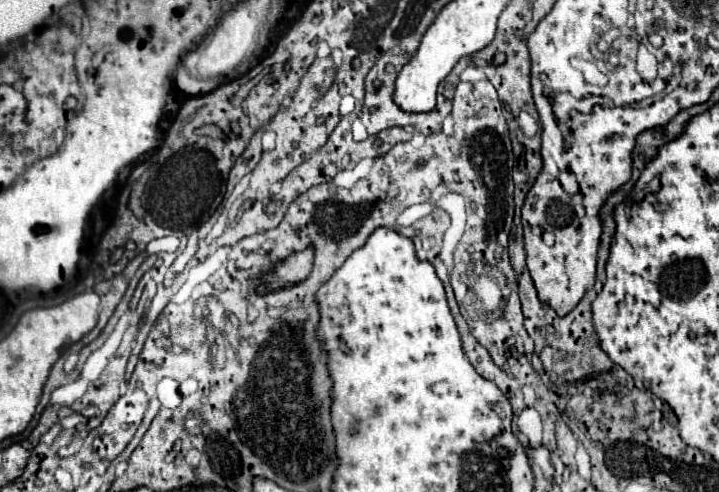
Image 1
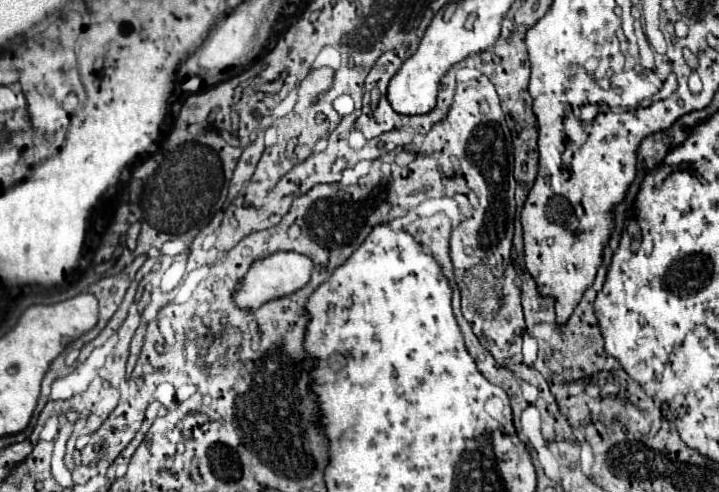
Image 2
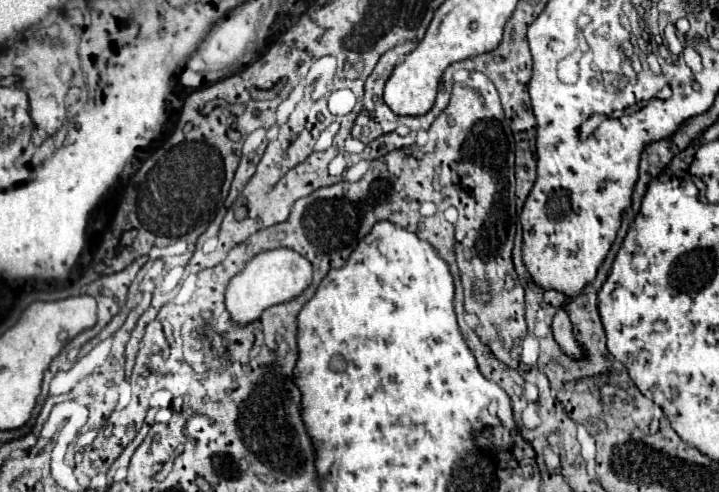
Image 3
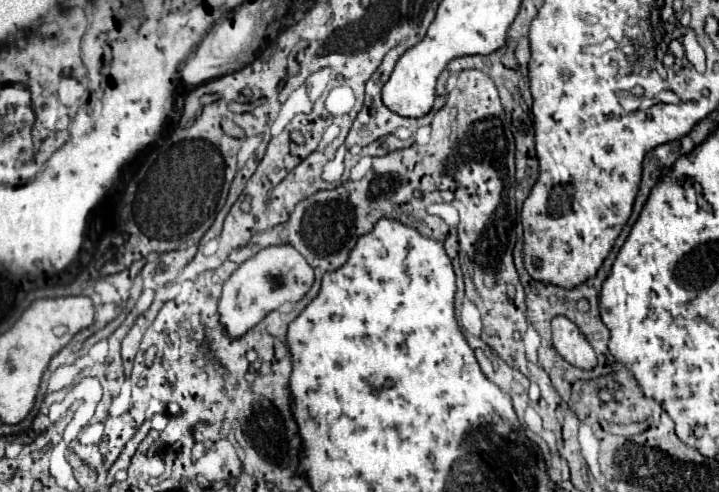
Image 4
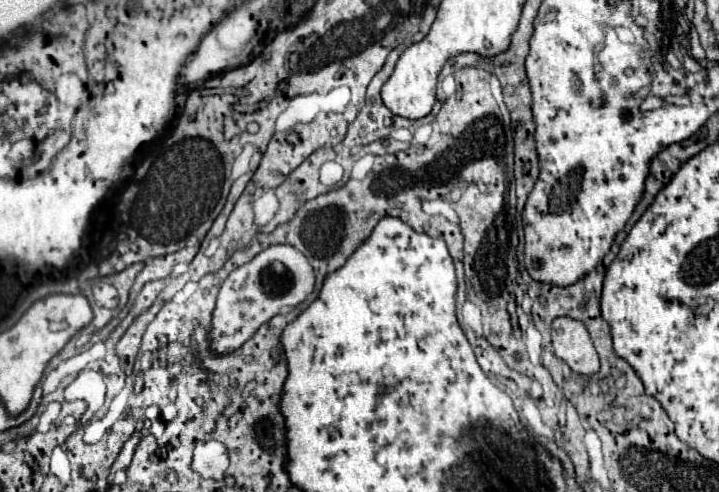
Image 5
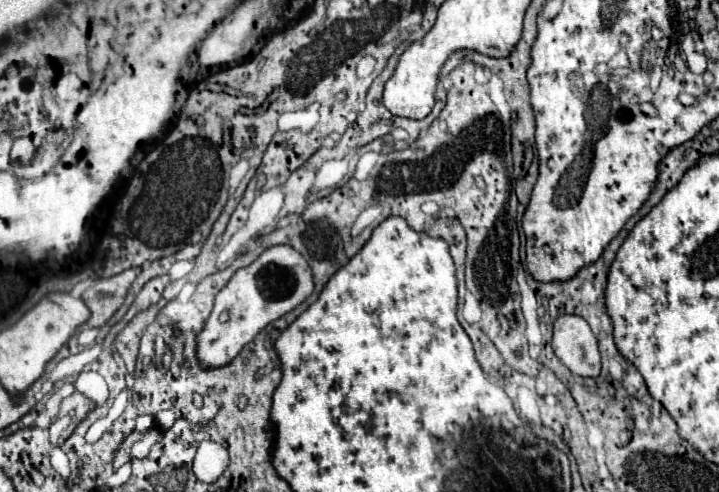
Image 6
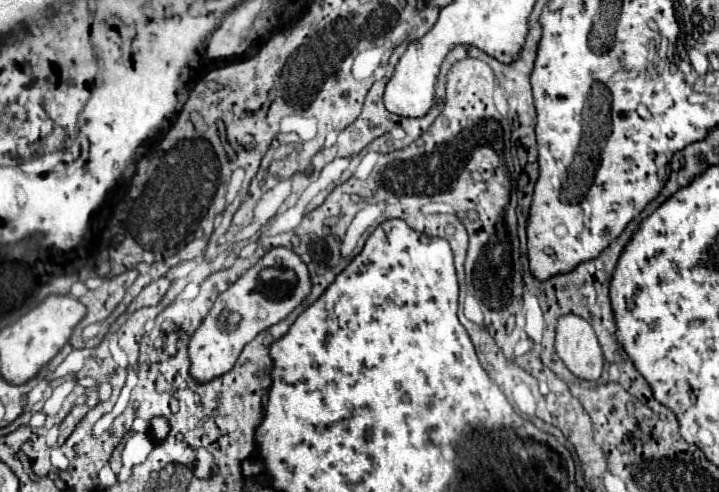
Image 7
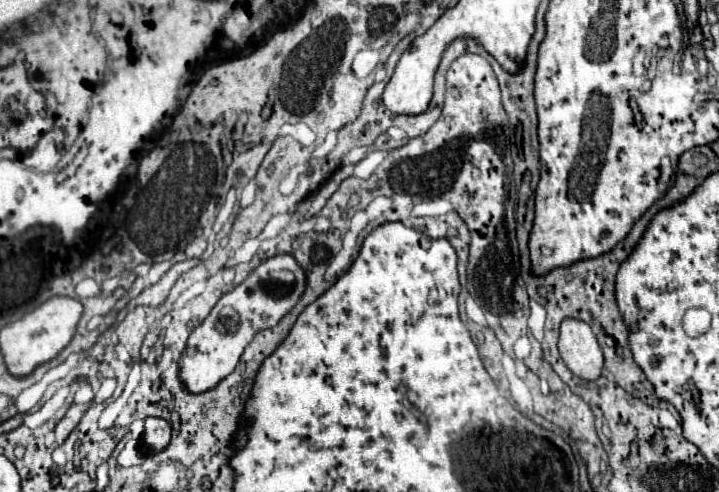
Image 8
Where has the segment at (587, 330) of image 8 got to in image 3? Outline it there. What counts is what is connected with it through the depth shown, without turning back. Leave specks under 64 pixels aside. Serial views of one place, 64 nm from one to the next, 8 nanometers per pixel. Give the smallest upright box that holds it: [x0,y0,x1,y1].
[552,310,582,358]

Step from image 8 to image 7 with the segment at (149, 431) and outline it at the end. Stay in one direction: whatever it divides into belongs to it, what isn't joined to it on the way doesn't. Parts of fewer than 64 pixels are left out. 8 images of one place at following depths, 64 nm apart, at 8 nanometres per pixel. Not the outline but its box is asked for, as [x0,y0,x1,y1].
[150,418,170,440]

